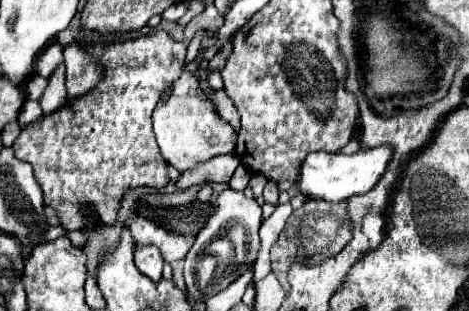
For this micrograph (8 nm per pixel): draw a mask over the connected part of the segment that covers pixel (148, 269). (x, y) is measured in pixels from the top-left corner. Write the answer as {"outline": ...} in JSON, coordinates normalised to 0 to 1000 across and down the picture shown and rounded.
{"outline":[[[305,791],[288,804],[288,855],[301,881],[318,887],[326,907],[343,900],[348,875],[348,830],[335,791]]]}

